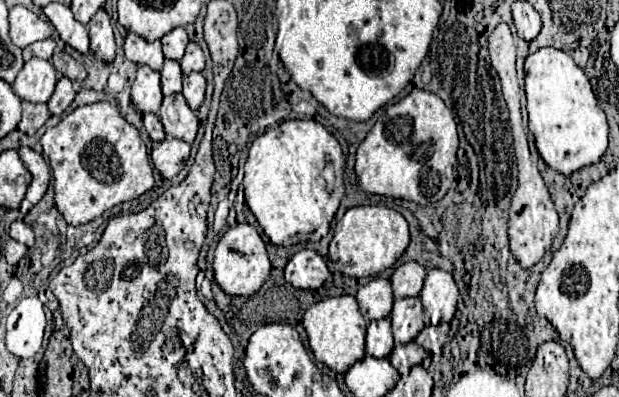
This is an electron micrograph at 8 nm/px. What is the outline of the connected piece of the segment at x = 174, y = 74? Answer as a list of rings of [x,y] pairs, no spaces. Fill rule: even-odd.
[[[165,60],[163,68],[161,68],[161,90],[163,90],[163,96],[181,92],[181,78],[183,78],[183,72],[181,72],[179,62]]]

